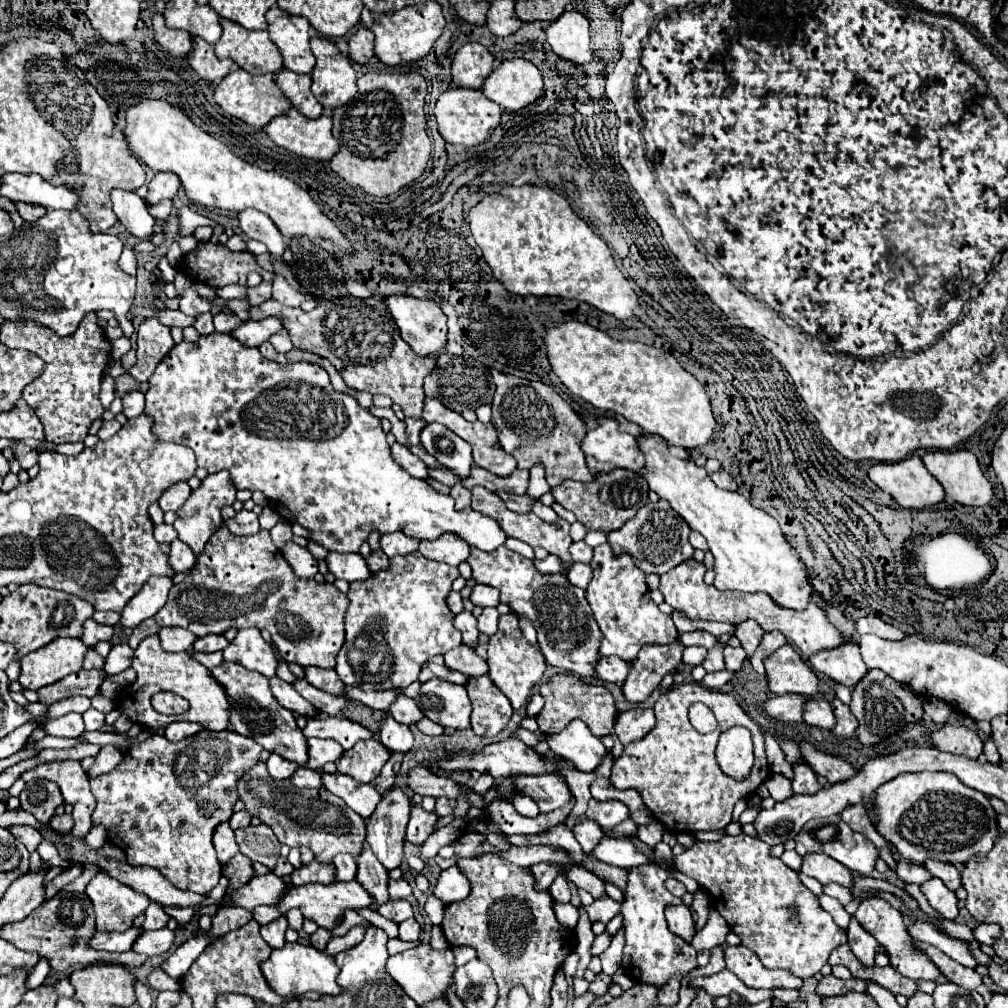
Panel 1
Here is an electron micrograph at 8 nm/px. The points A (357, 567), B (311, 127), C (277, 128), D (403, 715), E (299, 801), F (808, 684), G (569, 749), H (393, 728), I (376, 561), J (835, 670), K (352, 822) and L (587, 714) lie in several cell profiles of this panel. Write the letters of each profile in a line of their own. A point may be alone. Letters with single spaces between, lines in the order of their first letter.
A
B C
D
E K
F
G
H
I
J
L

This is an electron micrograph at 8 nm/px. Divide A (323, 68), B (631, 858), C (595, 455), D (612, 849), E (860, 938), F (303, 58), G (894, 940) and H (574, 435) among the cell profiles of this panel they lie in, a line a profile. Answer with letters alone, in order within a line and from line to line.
A
B D
C
E
F
G
H

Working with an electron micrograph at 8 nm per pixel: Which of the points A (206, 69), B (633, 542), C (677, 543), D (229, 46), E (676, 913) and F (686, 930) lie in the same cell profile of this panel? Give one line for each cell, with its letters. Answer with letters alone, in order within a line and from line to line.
A
B C
D
E F

